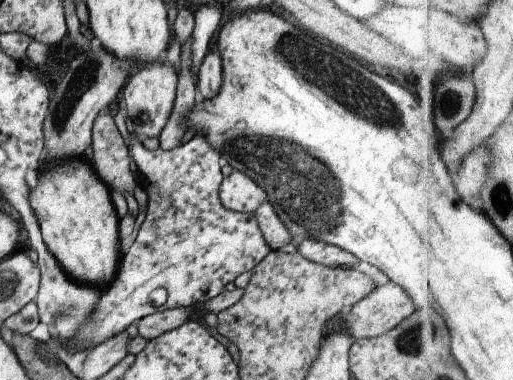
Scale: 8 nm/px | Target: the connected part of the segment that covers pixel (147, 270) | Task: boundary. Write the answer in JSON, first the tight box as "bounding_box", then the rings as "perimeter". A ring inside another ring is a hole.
{"bounding_box":[38,130,271,362],"perimeter":[[[204,130],[201,133],[195,134],[195,136],[189,140],[185,145],[175,147],[174,149],[169,149],[168,151],[164,151],[159,148],[154,151],[148,151],[143,145],[142,140],[137,139],[134,136],[131,136],[131,144],[128,146],[128,149],[131,149],[131,160],[133,160],[133,166],[136,168],[138,172],[139,178],[144,183],[145,191],[148,194],[148,211],[145,221],[139,226],[139,231],[137,232],[137,237],[134,242],[130,246],[130,249],[127,253],[121,255],[120,267],[116,272],[116,276],[109,284],[109,287],[103,290],[103,294],[99,299],[99,302],[96,304],[95,310],[90,314],[90,317],[86,321],[84,325],[80,327],[78,330],[78,334],[74,336],[73,339],[69,341],[58,341],[57,339],[51,338],[51,340],[46,343],[40,342],[40,346],[38,347],[38,353],[46,360],[46,361],[57,361],[61,362],[60,357],[63,355],[58,355],[57,352],[59,350],[66,350],[69,354],[73,354],[77,351],[81,350],[89,350],[89,348],[96,347],[98,344],[105,342],[108,338],[119,334],[120,332],[126,331],[129,328],[130,324],[133,322],[137,322],[137,320],[141,320],[141,318],[146,317],[147,315],[152,315],[153,313],[158,313],[167,309],[172,309],[175,307],[198,307],[202,304],[205,304],[208,300],[215,298],[218,294],[224,291],[225,286],[227,284],[231,284],[234,282],[237,276],[241,276],[243,272],[249,272],[255,268],[256,264],[259,264],[265,256],[267,256],[271,252],[270,246],[267,244],[267,241],[264,239],[263,233],[261,232],[260,226],[258,225],[257,217],[254,213],[240,213],[229,210],[223,206],[223,203],[220,201],[219,196],[219,187],[222,183],[223,177],[221,174],[221,166],[219,165],[220,154],[215,152],[213,148],[207,144],[206,138],[204,137]],[[157,290],[165,290],[167,292],[167,298],[165,298],[165,302],[163,304],[155,304],[155,300],[151,300],[151,296],[153,296],[153,292],[157,292]]]}

